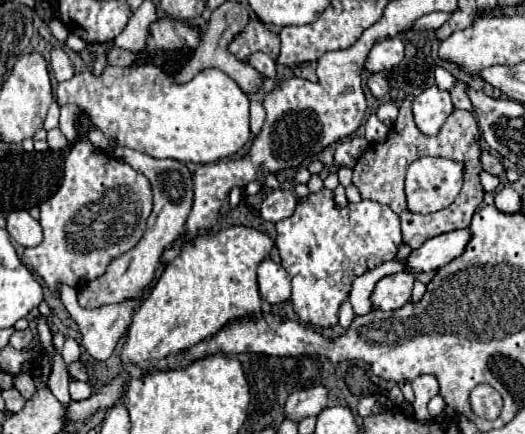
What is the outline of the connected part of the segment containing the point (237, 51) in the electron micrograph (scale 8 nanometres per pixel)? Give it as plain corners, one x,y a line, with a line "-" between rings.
251,18
247,22
247,28
243,28
243,32
239,32
239,36
235,36
235,40
231,40
229,52
241,62
247,62
247,58
253,52
265,52
267,56
277,60
279,34
267,30
259,18

